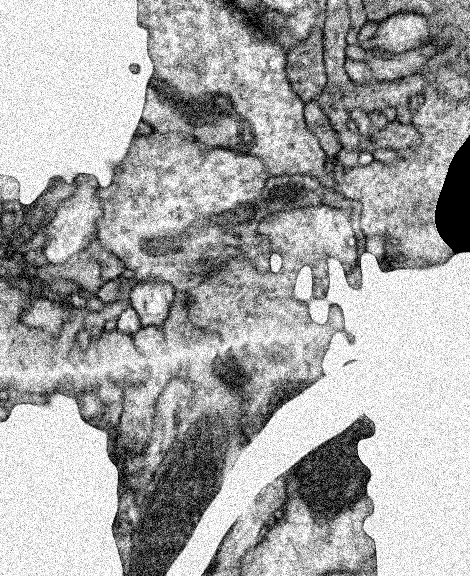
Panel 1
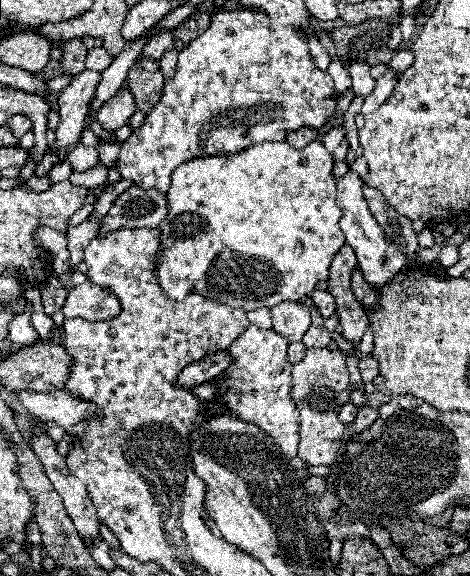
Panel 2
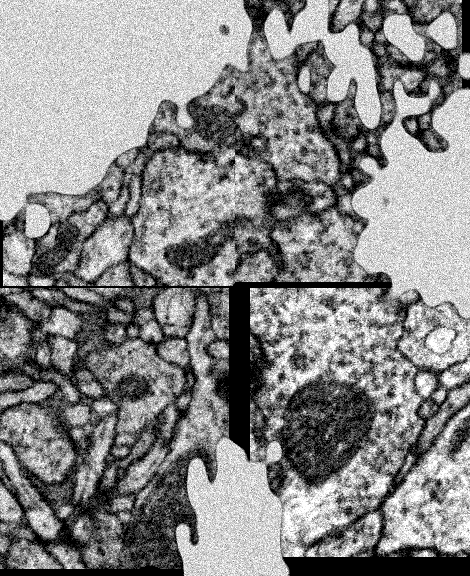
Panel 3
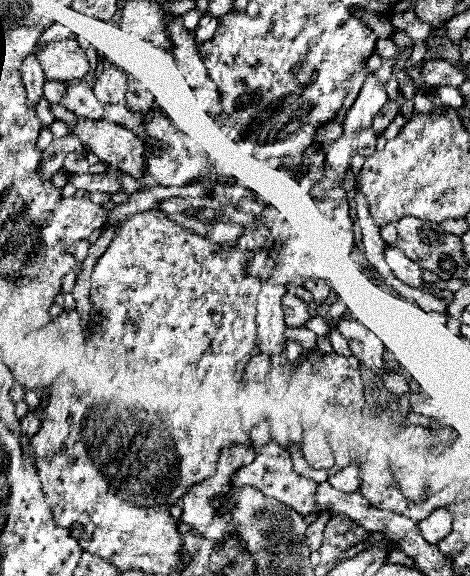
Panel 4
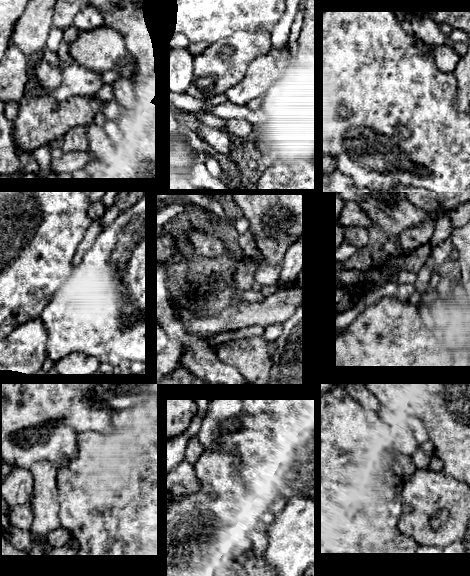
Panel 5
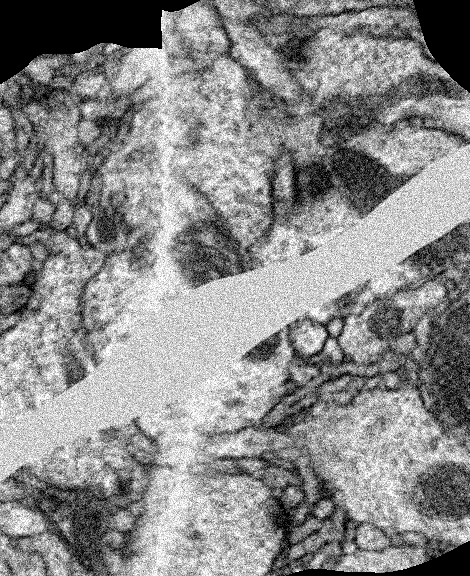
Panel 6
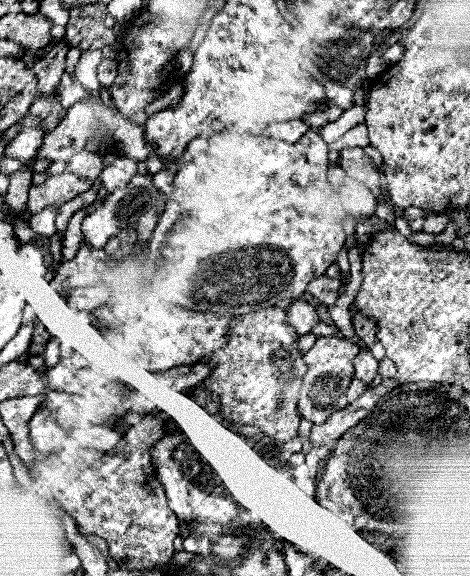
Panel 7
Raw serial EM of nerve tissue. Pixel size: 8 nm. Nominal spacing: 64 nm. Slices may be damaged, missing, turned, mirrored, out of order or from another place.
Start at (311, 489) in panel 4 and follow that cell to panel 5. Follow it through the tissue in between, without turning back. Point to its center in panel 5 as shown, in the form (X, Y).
(181, 482)

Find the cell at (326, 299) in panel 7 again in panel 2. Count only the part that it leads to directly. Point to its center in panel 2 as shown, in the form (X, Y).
(326, 306)

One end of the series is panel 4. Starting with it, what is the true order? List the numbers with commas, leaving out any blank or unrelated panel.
4, 5, 3, 1, 2, 6, 7

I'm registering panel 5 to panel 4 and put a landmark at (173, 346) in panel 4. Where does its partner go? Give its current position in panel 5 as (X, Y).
(135, 511)

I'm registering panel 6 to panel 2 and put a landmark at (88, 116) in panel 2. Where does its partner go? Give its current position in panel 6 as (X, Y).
(7, 238)

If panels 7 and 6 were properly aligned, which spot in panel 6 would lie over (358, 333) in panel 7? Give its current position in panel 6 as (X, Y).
(352, 375)

